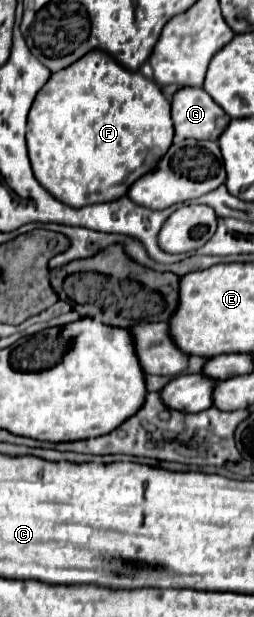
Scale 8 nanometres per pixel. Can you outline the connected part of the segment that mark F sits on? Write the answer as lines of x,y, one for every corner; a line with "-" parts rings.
94,50
90,54
86,54
82,60
74,62
72,66
64,68
62,72
54,72
50,76
50,80
44,84
44,88
38,92
30,114
28,114
28,132
26,132
26,140
28,140
28,154
30,154
30,162
32,162
32,170
36,180
60,202
64,202
66,206
72,208
82,208
82,206
90,206
90,204
98,204
98,202
110,202
116,200
118,196
126,196
128,188
144,174
152,172
158,162
162,160
162,156
166,154
166,150
172,146
172,136
174,136
174,128
172,128
172,118
170,118
170,102
164,98
162,90
146,80
140,72
128,72
122,66
118,66
114,62
114,58
110,58
108,54
102,54
100,50

